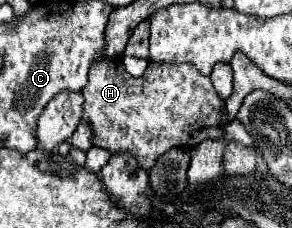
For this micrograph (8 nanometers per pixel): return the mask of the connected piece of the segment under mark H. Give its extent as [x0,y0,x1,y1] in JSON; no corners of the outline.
[81,58,225,170]

